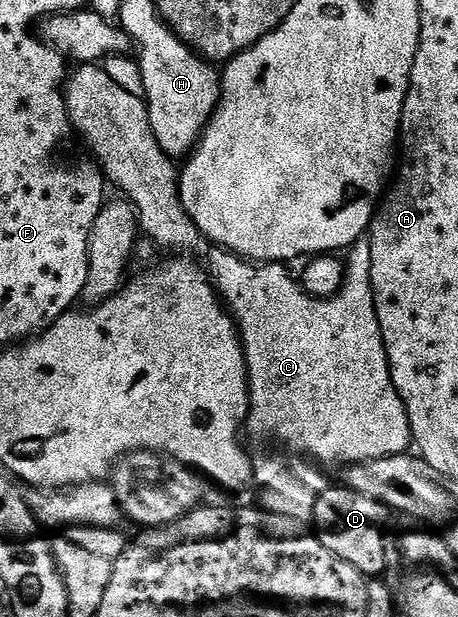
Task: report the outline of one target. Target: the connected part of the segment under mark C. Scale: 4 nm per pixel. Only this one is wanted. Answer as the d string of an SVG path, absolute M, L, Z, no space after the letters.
M81 65L76 68L77 72L68 76L67 82L63 88L65 96L65 108L69 114L69 122L72 130L77 131L83 138L89 142L91 150L97 154L96 162L103 168L103 174L110 184L118 183L121 186L120 194L128 202L132 203L137 210L137 226L140 234L145 235L158 248L175 247L176 252L188 253L203 268L206 275L209 276L209 282L217 289L228 312L233 316L233 322L236 323L238 331L241 333L241 348L245 351L245 364L249 370L249 417L247 420L248 430L253 430L255 434L262 435L265 439L274 439L277 443L286 443L293 451L302 451L305 455L314 455L317 459L322 459L325 463L341 463L348 465L351 463L366 463L379 457L388 455L403 455L410 450L413 434L411 425L407 417L407 409L391 381L391 369L387 361L387 349L381 336L381 326L379 317L375 313L375 296L373 296L373 286L371 285L371 245L368 238L362 237L348 248L347 262L345 263L345 281L341 284L341 290L336 295L328 297L318 297L310 295L300 282L297 283L289 276L289 267L284 263L254 263L248 259L242 259L235 252L227 250L226 247L218 247L209 242L207 236L200 231L191 221L191 217L181 208L181 180L179 178L179 167L167 153L160 148L155 139L155 133L151 129L151 120L148 117L148 105L144 98L135 93L126 93L116 81L111 81L107 77L104 66L101 65Z

